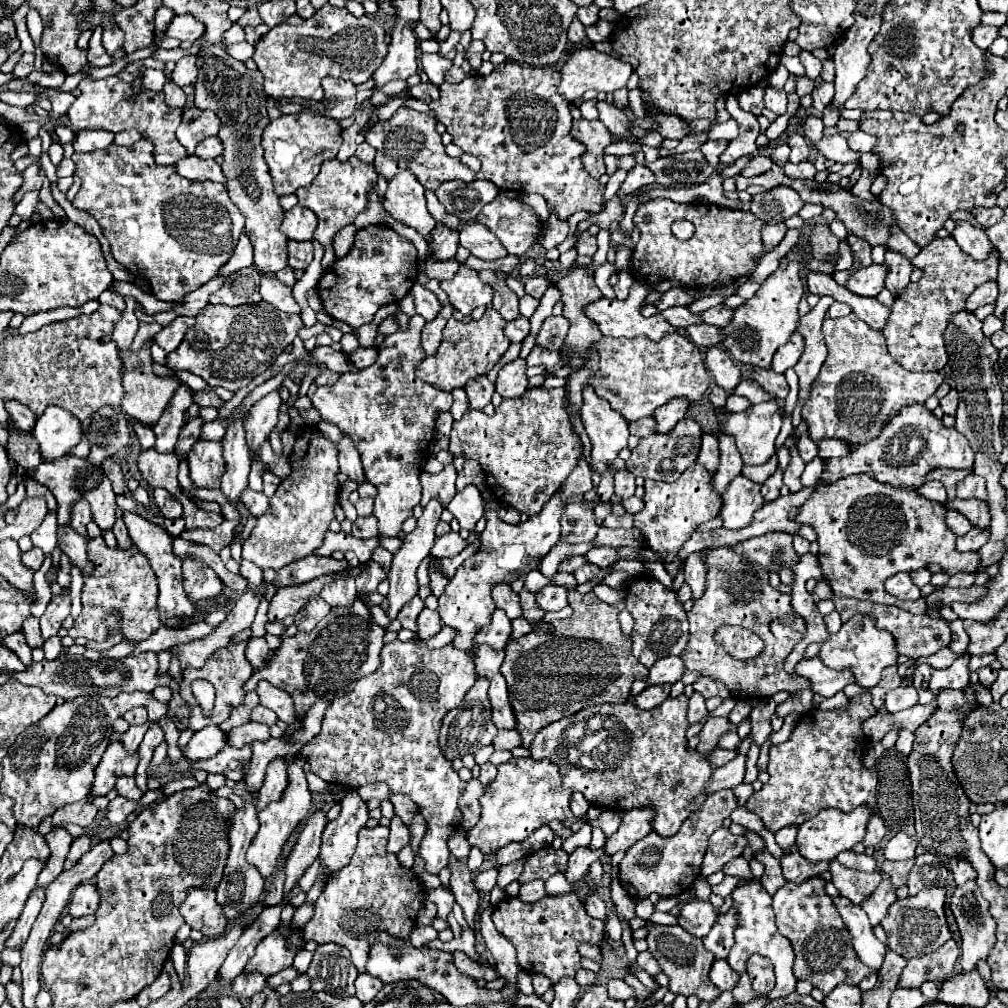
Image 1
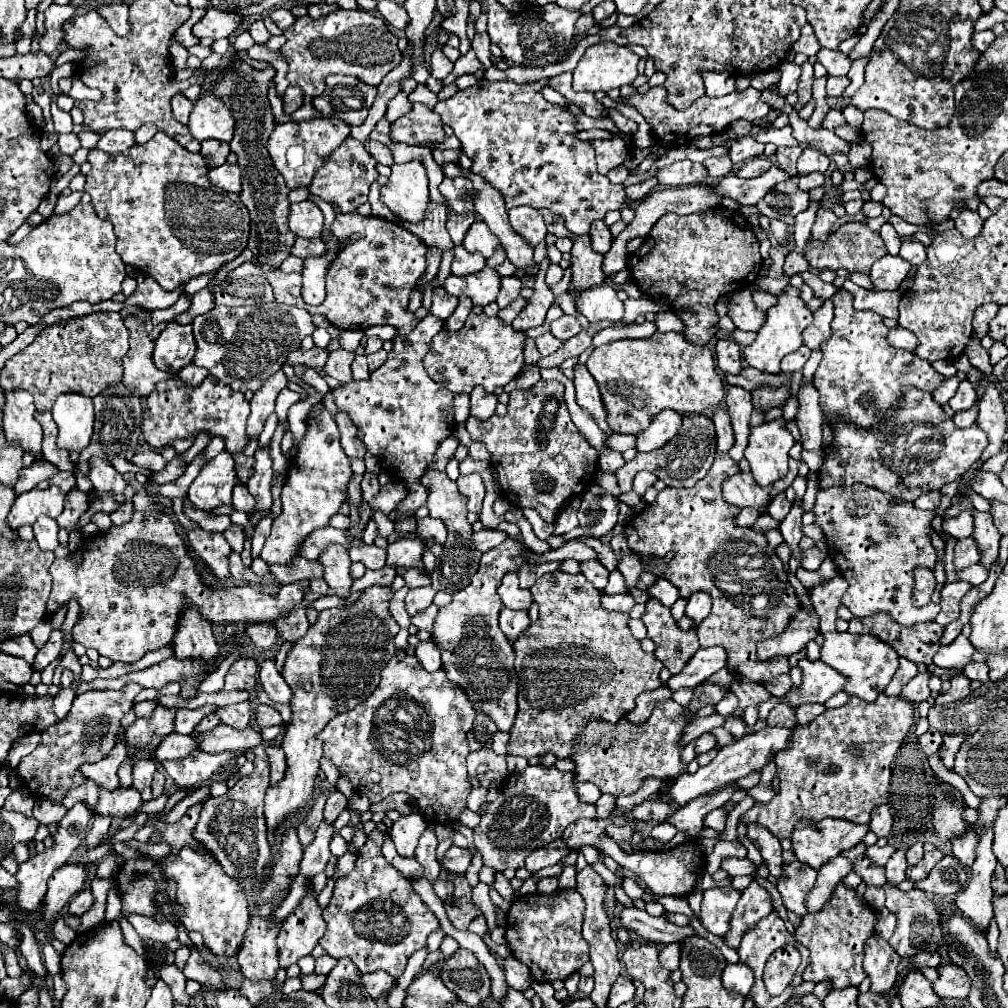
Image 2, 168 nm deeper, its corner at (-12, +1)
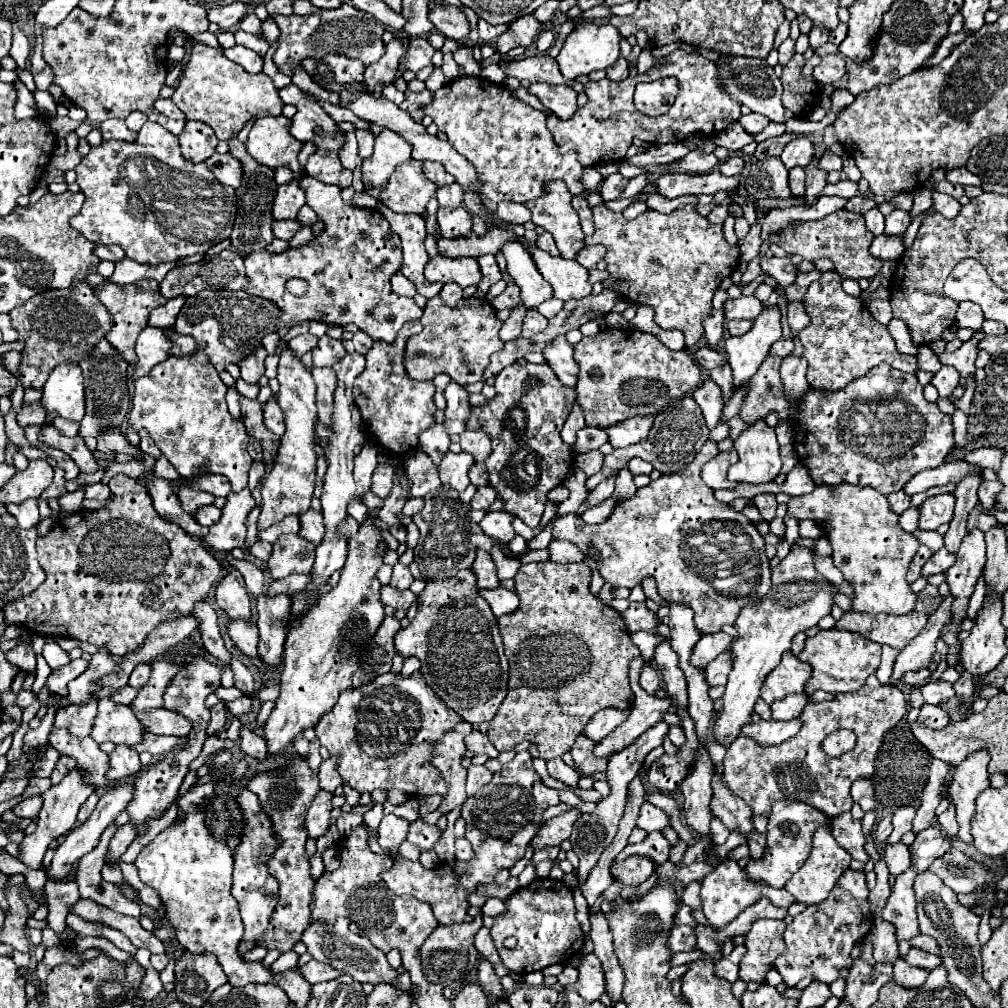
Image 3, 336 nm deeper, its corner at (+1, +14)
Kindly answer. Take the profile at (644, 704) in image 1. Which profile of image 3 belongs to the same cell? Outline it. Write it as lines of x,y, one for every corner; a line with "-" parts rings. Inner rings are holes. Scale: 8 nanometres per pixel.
616,708
600,710
600,712
596,712
596,716
592,716
592,720
586,724
584,732
580,732
580,734
588,736
594,742
600,742
616,726
620,726
628,716
630,716
630,708
626,708
626,710
616,710

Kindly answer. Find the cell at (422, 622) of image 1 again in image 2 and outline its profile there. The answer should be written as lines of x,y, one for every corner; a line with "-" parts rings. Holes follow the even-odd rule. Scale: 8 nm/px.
431,605
429,609
425,609
423,613
417,613
415,617
411,617
411,623
417,627
417,629
425,629
429,633
433,633
433,621
439,613
439,607
437,605

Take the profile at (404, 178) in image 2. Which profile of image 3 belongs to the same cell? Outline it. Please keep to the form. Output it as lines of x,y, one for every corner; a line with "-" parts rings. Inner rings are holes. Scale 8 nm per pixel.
382,130
374,140
372,156
362,160
362,182
372,184
372,196
378,196
394,172
396,164
408,160
412,146
392,130

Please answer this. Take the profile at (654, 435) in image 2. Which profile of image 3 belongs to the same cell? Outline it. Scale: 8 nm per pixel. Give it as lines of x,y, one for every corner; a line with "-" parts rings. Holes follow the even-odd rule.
634,416
622,424
610,426
604,432
608,434
608,442
612,448
624,448
624,446
632,446
638,440
644,440
644,436
648,436
650,428
652,428
652,416
642,418
642,416

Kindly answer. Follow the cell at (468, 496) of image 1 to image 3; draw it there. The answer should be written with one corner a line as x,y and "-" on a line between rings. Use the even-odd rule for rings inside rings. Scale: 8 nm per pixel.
446,452
440,462
440,468
438,468
442,484
450,484
458,492
464,492
466,486
470,484
468,468
472,466
472,462
474,462
474,458
466,452
460,452
460,454

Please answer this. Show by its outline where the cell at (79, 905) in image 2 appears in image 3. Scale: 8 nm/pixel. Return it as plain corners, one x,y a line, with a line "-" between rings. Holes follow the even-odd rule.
48,880
44,890
46,890
46,898
48,898
48,926
56,934
62,934
66,930
64,918
70,914
70,908
80,900
78,884
74,880
56,882
56,884
52,884
52,880

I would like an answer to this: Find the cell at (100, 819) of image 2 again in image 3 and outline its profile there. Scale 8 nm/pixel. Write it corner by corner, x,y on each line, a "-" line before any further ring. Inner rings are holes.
94,792
84,804
82,804
82,808
80,808
80,812
78,812
78,822
82,824
84,820
88,820
88,816
92,814
92,810
96,808
96,804
98,804
98,794

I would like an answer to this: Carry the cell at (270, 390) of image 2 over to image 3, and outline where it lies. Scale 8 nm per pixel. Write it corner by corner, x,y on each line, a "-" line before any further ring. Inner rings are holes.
262,346
262,348
256,348
256,352
246,356
244,360
240,360
242,380
250,384
258,384
258,378
264,374
264,358
266,358
266,350

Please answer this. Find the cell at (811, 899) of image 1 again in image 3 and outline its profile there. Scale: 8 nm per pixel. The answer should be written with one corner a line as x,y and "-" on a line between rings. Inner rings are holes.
846,870
824,902
808,906
802,914
794,916
792,924
788,924
784,932
786,950
774,960
774,968
780,972
788,988
794,988
804,976
814,976
814,980
830,984
840,976
840,968
852,964
850,952
854,944
868,934
870,926
872,912
868,908
864,872

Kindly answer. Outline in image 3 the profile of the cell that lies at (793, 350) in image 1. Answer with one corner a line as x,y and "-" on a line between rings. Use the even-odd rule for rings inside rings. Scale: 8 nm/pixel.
780,338
778,342
772,344
770,354
772,354
772,356
780,356
780,358
784,358
784,356
792,354
792,350
794,350
794,342
792,342
792,340
786,340
786,338

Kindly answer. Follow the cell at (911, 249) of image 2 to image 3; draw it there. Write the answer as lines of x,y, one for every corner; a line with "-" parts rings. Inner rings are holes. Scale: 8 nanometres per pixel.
892,210
888,216
886,216
886,234
888,236
898,236
898,234
904,234
908,224
912,222
910,214
906,210

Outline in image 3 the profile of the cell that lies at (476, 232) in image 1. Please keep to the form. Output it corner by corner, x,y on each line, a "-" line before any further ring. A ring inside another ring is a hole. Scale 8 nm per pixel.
464,206
458,208
438,208
436,212
436,228
442,238
468,236
472,230
472,216

